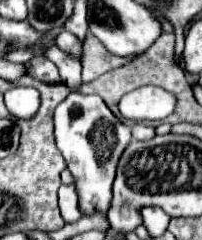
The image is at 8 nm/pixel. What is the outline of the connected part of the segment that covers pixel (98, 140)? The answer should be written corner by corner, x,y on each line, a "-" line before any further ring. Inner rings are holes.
57,45
49,47
47,59
59,61
59,73
63,77
63,83
69,85
71,93
63,103
55,109
55,141
61,151
61,155
67,161
67,169
75,177
73,185
61,185
59,187
59,209
65,219
65,223
75,223
83,217
83,213
93,213
95,209
107,211
111,201
111,185
115,179
115,167
125,151
125,147
131,141
131,129
123,125
109,107
99,99
99,95
83,95
77,89
81,89
81,63
71,59
67,53
63,53
-
81,201
81,207
79,207
-
83,209
83,213
81,213

